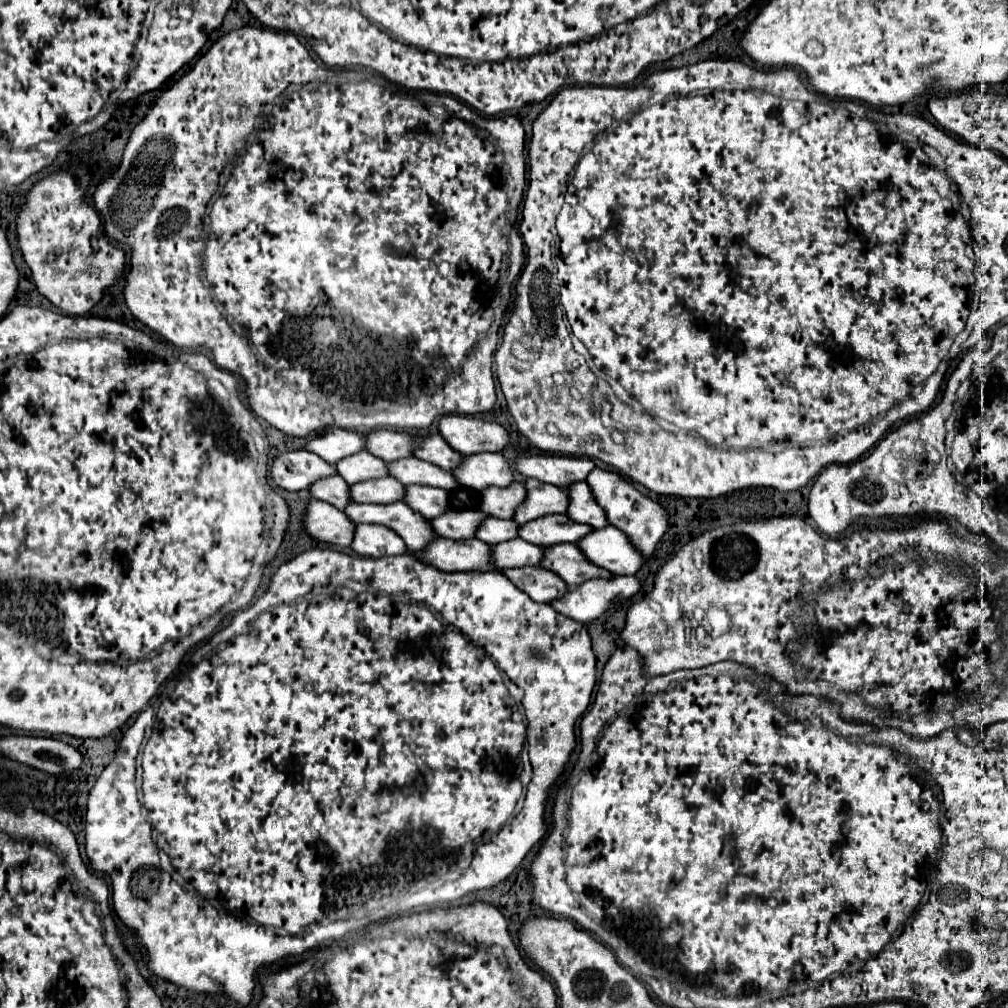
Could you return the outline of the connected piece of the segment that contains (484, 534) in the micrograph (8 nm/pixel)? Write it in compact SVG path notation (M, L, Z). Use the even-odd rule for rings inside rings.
M487 518L487 522L483 522L483 526L479 526L479 530L475 530L475 538L479 538L481 542L487 544L499 544L511 538L517 538L517 524L511 520L501 520L501 518Z

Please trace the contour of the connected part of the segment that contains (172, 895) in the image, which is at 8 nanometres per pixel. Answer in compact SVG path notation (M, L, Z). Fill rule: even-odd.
M315 548L315 550L308 550L308 551L306 551L306 552L303 552L303 553L302 553L302 554L300 554L300 555L298 555L298 556L297 556L297 557L295 557L295 558L294 558L294 559L292 559L292 560L290 560L290 561L288 561L288 562L286 562L286 563L284 563L284 564L283 564L283 565L281 565L281 566L280 566L280 567L279 567L279 568L278 568L278 570L277 570L277 572L275 572L275 574L273 574L273 576L272 576L272 577L271 577L271 582L270 582L270 585L269 585L269 587L268 587L268 589L267 589L267 590L266 590L266 592L265 592L265 593L264 593L264 595L263 595L263 596L262 596L262 597L261 597L261 598L260 598L260 599L259 599L259 600L258 600L258 601L257 601L257 602L256 602L256 603L255 603L255 604L253 604L253 606L251 606L251 608L247 608L247 610L246 610L246 609L243 609L243 610L240 610L240 611L239 611L239 612L238 612L238 613L237 613L237 614L236 614L236 615L235 615L235 616L233 616L233 618L232 618L232 620L231 620L231 624L229 624L229 626L227 626L227 628L223 628L223 630L221 630L221 632L217 632L217 634L215 634L215 636L213 636L213 638L211 638L211 640L209 640L209 644L207 644L207 648L221 648L221 650L211 650L211 656L209 656L209 662L205 662L205 658L203 658L203 662L199 662L199 664L191 664L191 668L189 668L189 672L187 672L187 674L185 674L185 676L183 676L183 678L181 678L181 680L179 680L179 684L177 684L177 686L175 686L175 690L173 690L173 692L171 692L171 696L169 696L169 698L171 698L171 702L161 702L161 706L159 706L159 710L157 710L157 716L155 716L155 724L153 724L153 734L151 734L151 738L149 738L149 742L147 742L147 746L145 746L145 750L143 750L143 764L141 764L141 766L143 766L143 774L141 774L141 794L143 794L143 808L145 808L145 810L147 810L147 820L149 820L149 822L151 822L151 826L153 826L153 828L155 828L155 830L157 830L157 840L155 840L155 842L153 842L153 840L151 840L151 826L149 826L149 824L147 824L147 822L145 822L145 820L143 820L143 818L141 818L141 804L139 804L139 792L137 792L137 784L135 784L135 776L137 776L137 766L135 766L135 758L137 758L137 752L139 752L139 746L141 746L141 742L142 742L142 740L143 740L143 732L142 732L142 735L141 735L141 718L139 718L139 720L137 720L137 722L135 722L135 724L133 724L133 726L129 726L129 730L127 730L127 732L125 732L125 734L123 734L123 738L121 738L121 742L119 742L119 746L117 746L117 750L115 750L115 758L113 758L113 760L111 760L111 762L109 762L109 766L107 766L107 768L105 768L105 770L103 770L103 772L101 772L101 776L99 776L99 778L97 778L97 782L95 782L95 786L93 786L93 788L91 788L91 792L89 792L89 804L87 804L87 816L85 816L85 850L87 850L87 856L89 856L89 862L91 862L91 866L93 866L93 870L97 870L97 872L103 872L103 874L107 874L107 876L109 876L109 880L111 880L111 890L113 890L113 908L115 908L115 914L117 914L117 916L119 916L119 920L121 920L121 922L123 922L123 924L125 924L125 926L127 926L127 928L131 928L131 930L135 930L135 934L137 934L137 936L139 936L139 940L141 940L141 946L139 946L139 948L141 948L141 954L143 954L143 962L145 962L145 964L147 964L147 968L149 968L149 970L151 970L151 972L153 972L153 974L155 974L155 976L157 976L157 978L161 978L161 980L165 980L165 982L171 982L171 984L175 984L175 986L179 986L179 988L185 988L185 990L193 990L193 992L205 992L205 994L227 994L227 996L229 996L229 998L231 998L231 1000L235 1000L235 1002L239 1002L239 1004L241 1004L241 1006L249 1006L249 1004L251 1004L251 1000L253 1000L253 990L255 990L255 974L257 974L257 972L259 972L259 970L261 970L261 968L263 968L263 966L267 966L267 964L275 964L275 962L279 962L279 960L287 960L287 958L289 958L289 956L297 956L297 954L303 954L303 952L305 952L305 950L311 950L311 948L315 948L315 947L319 947L319 946L320 946L320 945L321 945L321 944L328 944L328 943L330 943L330 942L334 942L334 941L337 941L337 940L339 940L339 939L341 939L341 938L342 938L342 937L343 937L343 936L344 936L344 935L345 935L345 934L347 934L347 933L348 933L348 932L351 932L351 931L354 931L354 932L356 932L356 931L359 931L359 930L361 930L361 929L362 929L362 928L363 928L363 927L364 927L364 926L365 926L365 925L367 925L367 924L368 924L368 923L375 923L375 922L378 922L378 921L380 921L380 920L381 920L381 919L385 919L385 920L386 920L386 919L389 919L389 918L393 918L393 917L396 917L396 914L397 914L397 912L399 912L399 910L403 910L403 912L407 912L407 910L413 910L413 908L419 908L419 906L437 906L437 904L441 904L441 902L453 902L453 900L459 900L459 898L463 898L463 896L465 896L465 894L469 894L469 892L475 892L475 890L487 890L487 888L493 888L493 886L497 886L497 884L499 884L499 882L503 882L503 880L507 880L507 878L509 878L509 876L511 876L511 874L513 874L513 870L515 870L515 868L517 868L517 866L519 866L519 864L521 864L521 860L523 860L523 858L525 858L525 856L527 856L527 854L529 854L529 852L531 852L531 848L533 848L533 846L535 846L535 844L537 844L537 842L539 842L539 840L541 840L541 838L543 838L543 836L545 836L545 832L547 832L547 822L545 822L545 806L547 806L547 800L549 800L549 792L551 792L551 788L553 788L553 784L555 784L555 782L557 782L557 780L559 780L559 776L561 776L561 774L563 774L563 772L565 772L565 766L567 766L567 762L569 762L569 758L571 758L571 754L573 754L573 750L575 750L575 744L577 744L577 736L575 736L575 722L577 722L577 718L579 718L579 716L583 716L583 712L585 712L585 708L587 708L587 706L589 706L589 702L591 702L591 692L593 692L593 686L595 686L595 685L596 685L596 682L597 682L597 676L596 676L596 664L597 664L597 660L596 660L596 657L595 657L595 654L593 654L593 650L591 650L591 638L589 638L589 634L587 634L587 630L585 630L585 626L583 626L583 624L581 624L581 622L575 622L575 620L571 620L571 618L567 618L567 616L563 616L563 614L559 614L559 612L557 612L557 610L553 610L553 608L551 608L551 606L549 606L549 604L539 604L539 602L533 602L533 600L531 600L531 598L529 598L529 596L527 596L527 594L523 594L523 592L519 592L519 588L517 588L517 586L515 586L515 584L513 584L513 582L511 582L511 580L509 580L509 578L505 578L505 576L503 576L503 574L501 574L501 572L499 572L499 570L495 570L495 574L459 574L459 572L455 572L455 574L447 574L447 572L441 572L441 570L437 570L437 568L433 568L433 566L429 566L429 564L423 564L423 562L419 562L419 560L417 560L417 558L411 558L411 556L409 556L409 554L403 554L403 556L385 556L385 558L367 558L367 556L357 556L357 554L351 554L351 556L349 556L349 554L343 554L343 552L337 552L337 550L329 550L329 548L325 548L325 550L321 550L321 548ZM347 580L355 580L355 582L357 582L357 584L361 584L361 586L359 586L359 590L357 590L357 588L349 588L349 586L347 586ZM499 670L503 670L503 672L505 672L505 674L507 674L507 676L509 676L509 680L511 680L511 682L515 682L515 684L517 684L517 686L519 686L519 688L521 688L521 690L523 690L523 692L525 692L525 696L523 696L523 706L525 706L525 716L527 716L527 722L529 722L529 726L527 726L527 728L525 728L525 724L523 724L523 720L521 720L521 714L519 714L519 708L517 708L517 704L515 704L515 700L513 700L513 698L511 698L511 694L509 694L509 692L507 692L507 688L505 688L505 684L503 684L503 676L501 676L501 672L499 672ZM525 736L527 736L527 742L529 742L529 761L530 761L530 767L531 767L531 770L523 770L523 764L521 764L521 760L519 760L519 756L521 756L521 752L523 752L523 742L525 742ZM521 783L522 783L522 785L528 785L528 786L527 786L527 792L526 792L526 794L525 794L525 796L524 796L524 797L523 797L523 798L522 798L522 799L521 799L521 800L522 800L522 802L521 802L521 801L520 801L520 798L519 798L519 796L521 796L521 790L523 790L523 788L521 788ZM157 848L159 848L159 850L161 850L161 852L165 852L165 854L169 854L169 856L171 856L171 868L173 868L173 872L177 872L177 874L179 874L179 876L181 876L181 878L183 878L183 880L185 880L185 884L187 884L187 888L183 888L183 886L179 886L179 884L177 884L177 882L175 882L175 880L173 880L173 878L171 878L171 876L169 876L169 874L167 874L167 872L165 872L165 870L161 870L161 866L159 866L159 852L157 852ZM469 862L471 862L471 866L469 866L469 870L467 870L467 872L465 872L465 874L463 874L463 876L461 876L461 878L459 878L459 880L455 880L455 882L447 882L447 880L453 880L453 878L457 878L457 876L459 876L459 874L461 874L461 872L463 872L463 870L465 870L465 868L467 868L467 864L469 864ZM329 884L337 884L337 918L345 918L345 919L340 919L340 920L335 920L335 921L332 921L332 922L330 922L330 921L327 921L327 922L325 922L325 920L327 920L327 916L329 916L329 912L327 912L327 904L325 904L325 896L327 896L327 892L325 892L325 886L327 886L327 888L329 888ZM415 884L419 884L419 886L421 886L421 884L433 884L433 894L430 894L430 895L429 895L429 896L427 896L427 898L415 898L415 896L411 896L411 898L407 898L407 894L415 894L415 892L417 892L417 890L419 890L419 886L415 886ZM213 900L215 900L215 902L217 902L217 904L219 904L219 908L223 908L223 910L225 910L225 912L227 912L227 914L229 914L229 916L227 916L227 914L221 914L221 912L219 912L219 910L215 910L215 908L213 908L213 906L211 906L211 904L209 904L209 902L213 902ZM313 922L325 922L325 923L319 923L319 924L317 924L317 925L315 925L315 927L314 927L314 932L313 932L313 933L309 933L309 932L307 932L307 934L303 934L303 936L297 936L297 934L301 934L301 932L303 932L303 930L307 930L307 926L309 926L309 924L313 924ZM271 928L277 928L277 930L283 930L283 932L289 932L289 934L287 934L287 936L277 936L277 934L275 934L275 932L273 932L273 930L271 930Z

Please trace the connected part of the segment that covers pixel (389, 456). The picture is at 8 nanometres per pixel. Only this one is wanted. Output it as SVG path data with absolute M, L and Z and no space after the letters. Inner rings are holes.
M371 430L365 434L367 444L365 450L369 454L375 454L383 462L393 462L395 458L407 458L413 456L413 444L415 436L407 432L395 432L395 430Z

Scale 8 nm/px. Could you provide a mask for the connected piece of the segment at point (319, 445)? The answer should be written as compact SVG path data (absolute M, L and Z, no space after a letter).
M327 428L323 434L309 440L303 448L321 456L327 464L337 464L341 458L361 452L363 442L365 442L365 436L361 432Z

